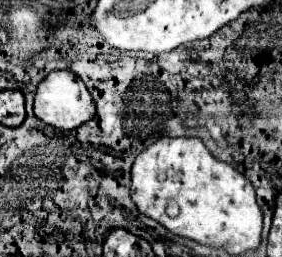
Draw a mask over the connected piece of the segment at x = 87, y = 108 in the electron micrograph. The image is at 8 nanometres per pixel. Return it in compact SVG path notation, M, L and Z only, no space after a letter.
M53 71L39 83L35 93L35 117L41 119L43 123L57 129L73 131L75 127L81 127L83 123L93 119L93 115L95 103L91 99L91 93L85 87L85 83L71 71Z

